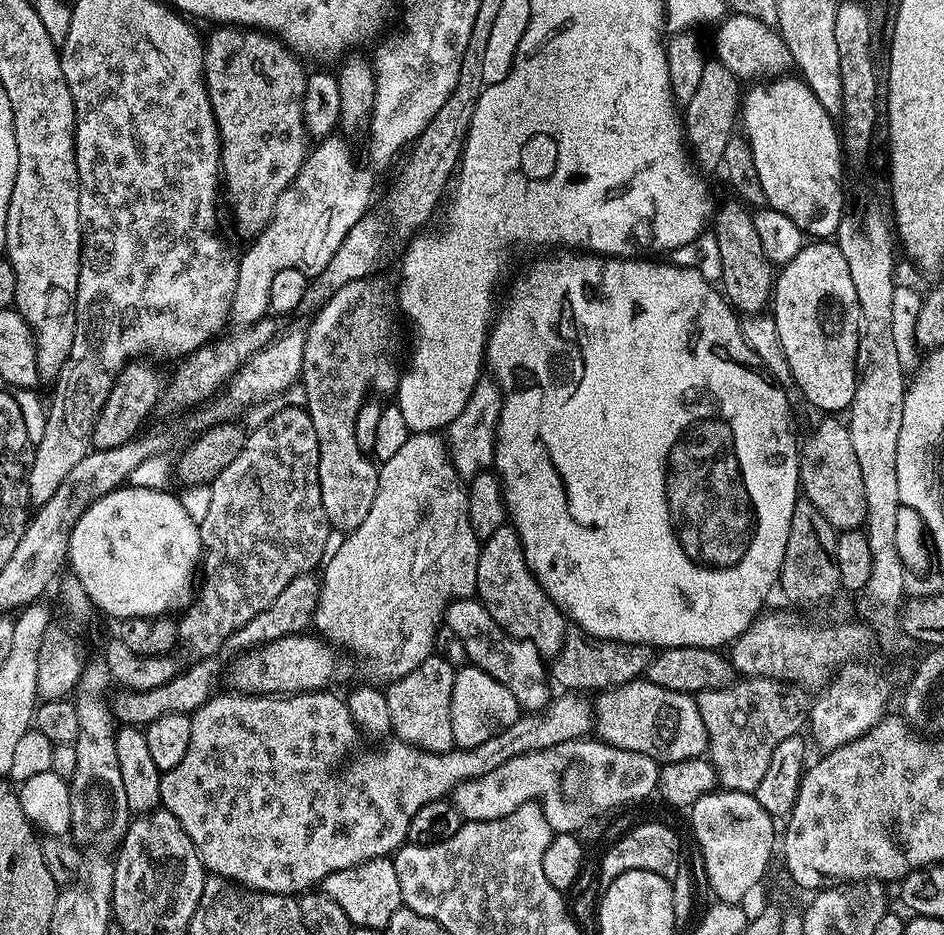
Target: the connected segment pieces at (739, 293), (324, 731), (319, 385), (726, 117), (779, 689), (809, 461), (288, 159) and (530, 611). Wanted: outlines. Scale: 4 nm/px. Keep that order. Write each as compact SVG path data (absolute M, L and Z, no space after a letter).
M735 203L726 205L716 216L714 233L722 262L719 283L733 309L745 317L753 317L771 305L774 295L774 264L768 259L766 250L762 250L762 238L758 238L758 230L752 221L753 213L743 203Z
M332 690L302 691L289 695L287 698L281 698L279 695L233 695L213 695L204 705L191 713L190 747L186 749L186 754L182 757L182 762L178 762L178 766L174 766L161 775L160 802L167 812L174 814L174 818L178 818L182 830L186 830L190 842L194 842L196 852L209 873L222 876L225 880L237 884L243 884L245 888L255 888L257 892L273 892L283 896L303 894L323 882L331 872L346 870L364 860L378 860L395 853L407 841L410 818L414 818L414 814L418 814L418 810L426 806L426 802L445 799L457 784L464 780L473 780L474 777L482 774L490 774L490 770L498 770L498 766L510 762L510 758L518 758L522 754L531 752L541 752L550 746L558 746L562 742L587 737L594 726L593 709L589 701L588 704L584 701L587 699L583 695L560 694L564 696L557 695L544 707L543 711L521 714L518 722L514 722L514 726L482 742L482 746L438 753L426 752L412 744L391 742L392 744L386 745L381 752L367 752L360 745L362 736L348 712L347 703L341 697L339 700Z
M378 277L360 278L334 291L332 298L311 317L311 324L304 332L300 379L306 394L304 408L310 414L314 434L318 434L318 482L322 486L322 506L326 510L329 525L335 531L337 528L340 534L353 532L362 526L366 514L370 514L370 506L374 506L374 494L378 494L377 465L365 452L358 450L358 438L354 438L358 410L366 403L366 394L370 390L380 394L395 393L399 389L402 375L402 368L398 366L398 300L393 287L391 290L389 284Z
M712 58L707 61L698 90L694 96L683 105L682 123L686 129L687 139L691 147L700 156L715 161L726 150L726 142L734 135L738 117L742 112L741 81L727 68L721 60Z
M761 676L737 679L728 688L711 688L705 692L697 692L694 699L698 714L702 716L702 726L708 735L707 759L712 761L719 787L729 792L755 793L758 782L762 782L766 775L766 766L770 763L770 754L774 754L774 746L797 735L810 716L809 693L793 684Z
M824 418L816 432L808 441L803 441L800 453L800 487L803 495L826 517L838 530L860 530L868 519L866 498L862 488L862 470L858 467L858 457L854 454L854 446L850 442L847 423L840 418Z
M220 26L212 31L216 32L210 33L208 40L206 36L204 44L204 85L220 131L222 184L226 189L226 200L228 196L232 203L237 226L244 232L259 234L267 228L276 212L276 199L295 178L310 151L309 144L304 142L306 133L300 106L304 97L305 65L296 53L267 32L239 26Z
M506 522L488 540L480 545L476 596L485 610L517 640L528 640L541 656L554 658L562 650L566 631L566 617L560 607L548 597L537 582L536 575L528 569L522 550L520 535L511 523Z

